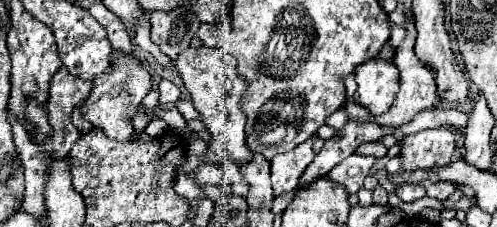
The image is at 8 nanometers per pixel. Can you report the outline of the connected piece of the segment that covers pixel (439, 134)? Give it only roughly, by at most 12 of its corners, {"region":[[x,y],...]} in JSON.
{"region":[[446,127],[402,139],[402,171],[450,163],[456,149]]}

